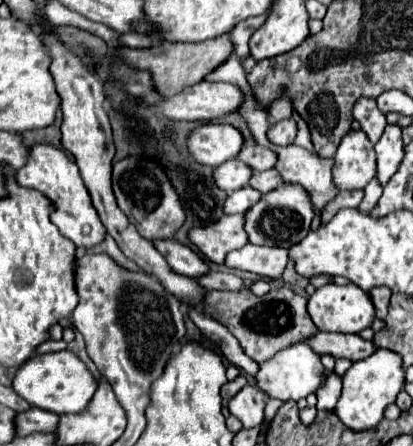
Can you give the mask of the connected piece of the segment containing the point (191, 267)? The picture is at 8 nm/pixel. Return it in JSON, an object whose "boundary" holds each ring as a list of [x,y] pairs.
{"boundary":[[[154,240],[152,242],[156,246],[156,250],[166,258],[170,270],[174,270],[176,274],[188,276],[188,278],[198,278],[202,274],[208,272],[206,262],[190,250],[190,246],[184,246],[176,240]]]}

